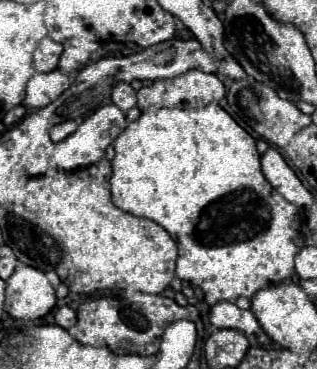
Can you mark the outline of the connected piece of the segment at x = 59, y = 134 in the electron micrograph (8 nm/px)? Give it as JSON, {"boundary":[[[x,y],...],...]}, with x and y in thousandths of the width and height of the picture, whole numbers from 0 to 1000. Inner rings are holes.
{"boundary":[[[202,328],[202,333],[183,333],[183,339],[170,339],[170,344],[164,344],[158,371],[164,371],[164,382],[170,382],[170,388],[183,388],[183,382],[208,377],[215,366],[227,366],[227,360],[240,355],[240,344],[246,344],[246,333],[240,333],[240,328]]]}

